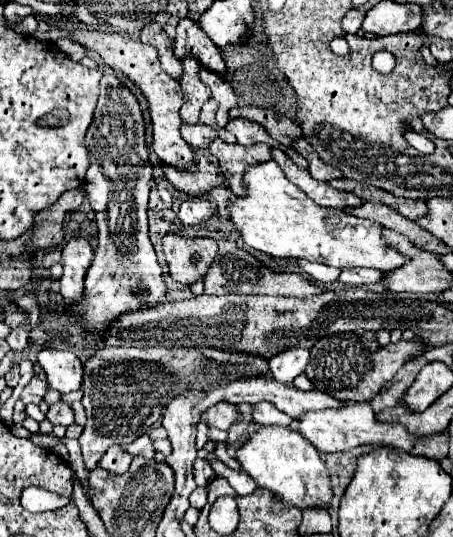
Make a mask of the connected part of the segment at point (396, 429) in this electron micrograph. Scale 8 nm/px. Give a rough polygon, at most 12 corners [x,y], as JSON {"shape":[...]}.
{"shape":[[370,404],[310,410],[298,432],[320,452],[362,444],[412,450],[418,436],[382,424]]}

